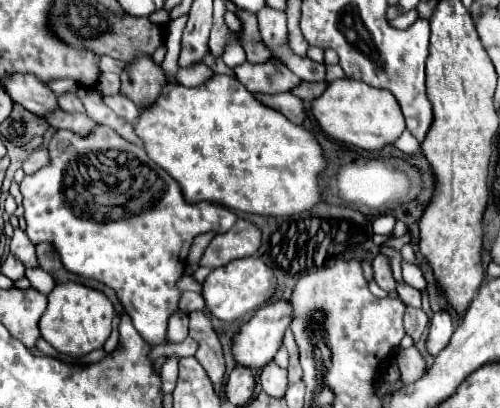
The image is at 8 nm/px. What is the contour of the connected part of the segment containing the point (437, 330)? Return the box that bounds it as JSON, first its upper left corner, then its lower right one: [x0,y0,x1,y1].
[426,309,454,355]

